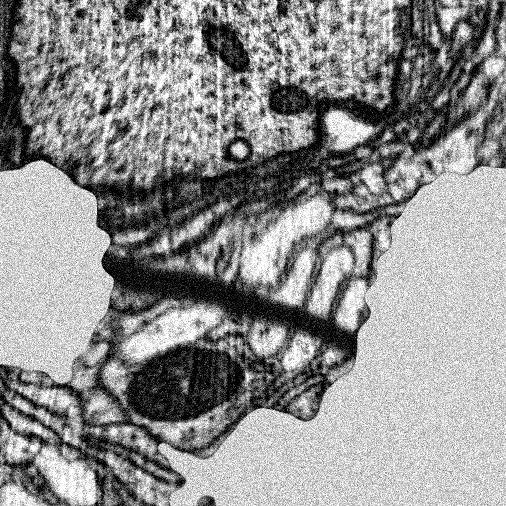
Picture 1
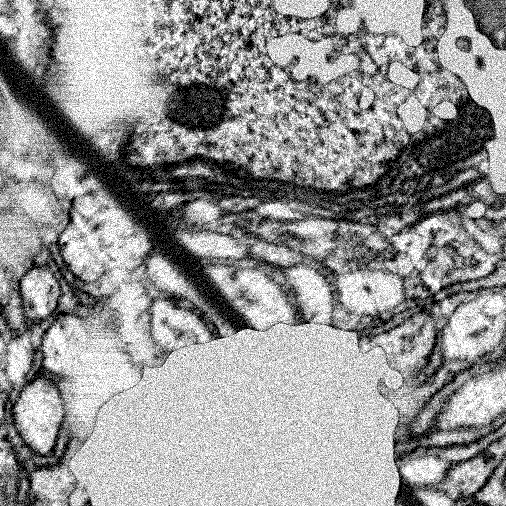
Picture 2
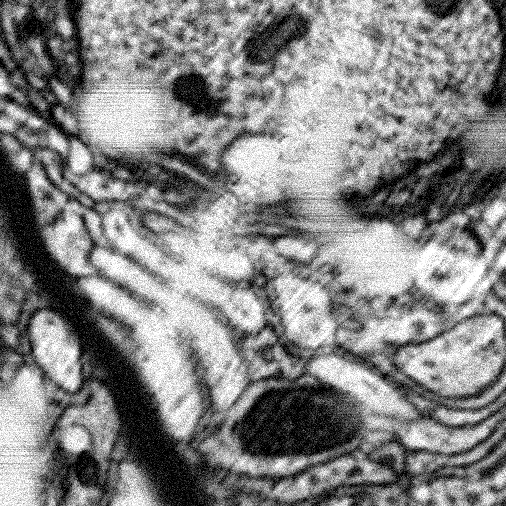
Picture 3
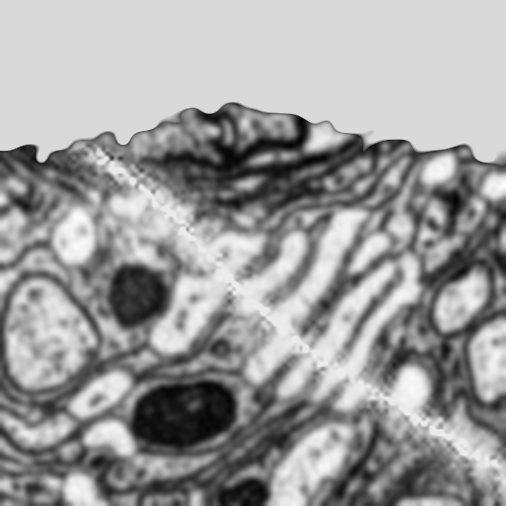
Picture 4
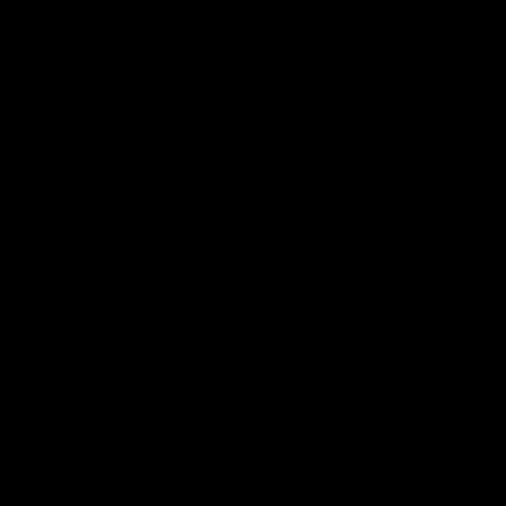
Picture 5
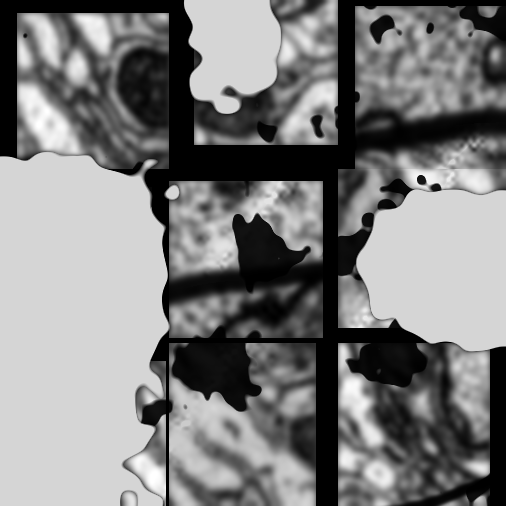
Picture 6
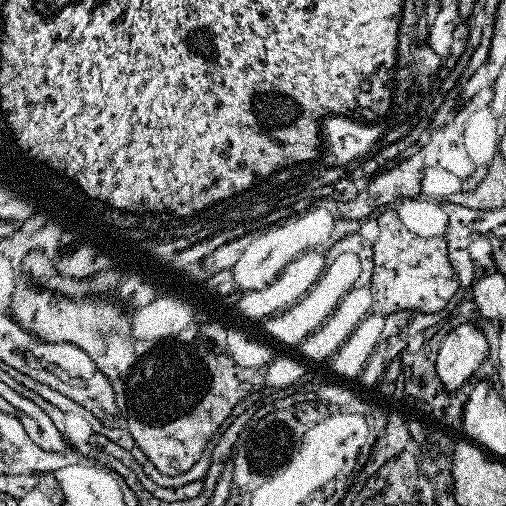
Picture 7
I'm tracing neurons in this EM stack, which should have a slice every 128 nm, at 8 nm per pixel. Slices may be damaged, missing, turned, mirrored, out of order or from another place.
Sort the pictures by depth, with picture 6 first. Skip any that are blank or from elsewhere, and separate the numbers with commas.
6, 4, 3, 1, 7, 2

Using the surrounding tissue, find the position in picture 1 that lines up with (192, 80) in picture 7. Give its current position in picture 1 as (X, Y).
(219, 72)

